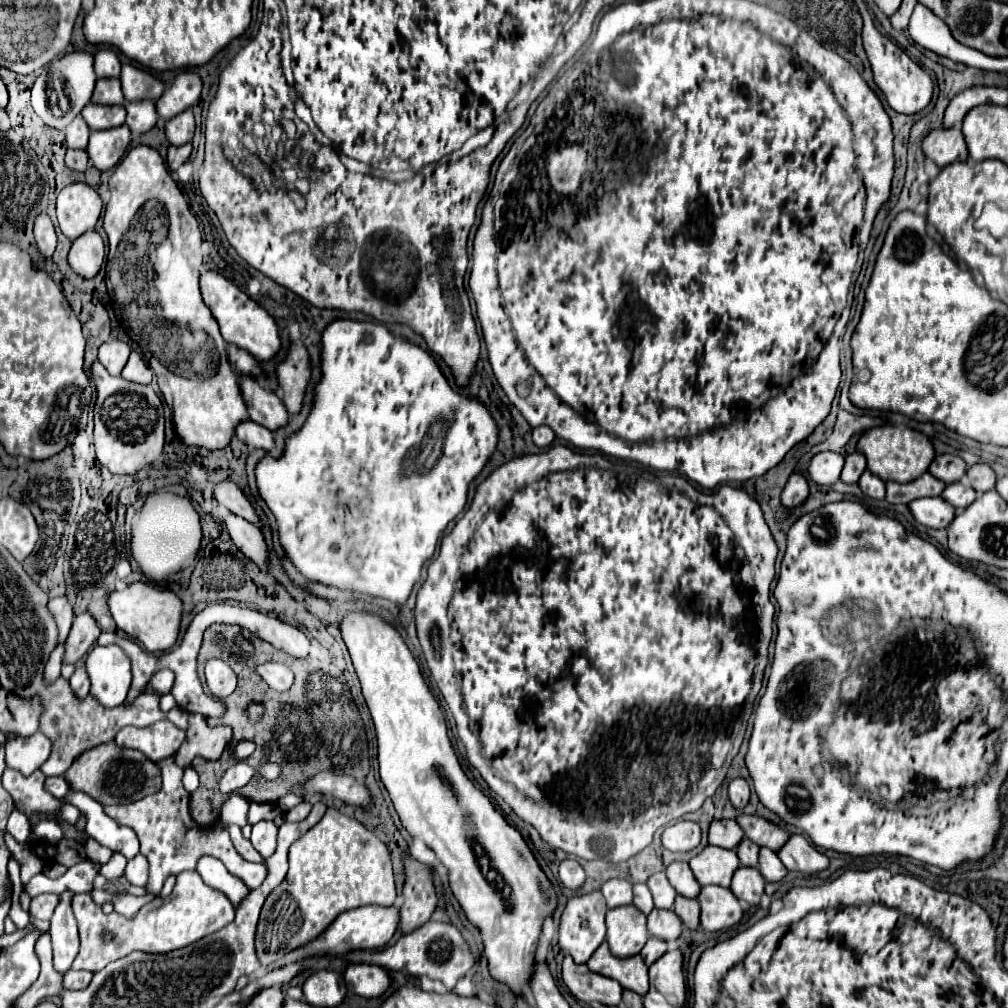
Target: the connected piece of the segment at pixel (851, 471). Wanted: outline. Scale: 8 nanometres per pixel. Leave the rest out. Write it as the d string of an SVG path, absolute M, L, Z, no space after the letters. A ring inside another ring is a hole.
M858 452L854 454L848 454L846 456L846 464L844 464L844 470L840 474L840 480L846 482L846 484L856 484L860 474L866 470L866 458Z

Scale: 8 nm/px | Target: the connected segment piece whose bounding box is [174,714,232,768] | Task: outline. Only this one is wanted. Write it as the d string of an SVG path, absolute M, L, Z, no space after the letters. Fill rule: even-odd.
M190 714L186 740L174 754L176 764L180 768L190 766L196 757L216 761L222 756L222 752L230 744L230 740L232 740L230 726L208 726L204 716Z

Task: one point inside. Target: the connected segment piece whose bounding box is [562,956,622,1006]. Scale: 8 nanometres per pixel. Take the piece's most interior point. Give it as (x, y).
(588, 986)

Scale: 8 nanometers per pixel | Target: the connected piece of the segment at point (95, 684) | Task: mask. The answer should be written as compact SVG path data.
M94 646L86 658L90 678L90 696L104 708L116 708L124 702L130 688L130 660L118 646Z

